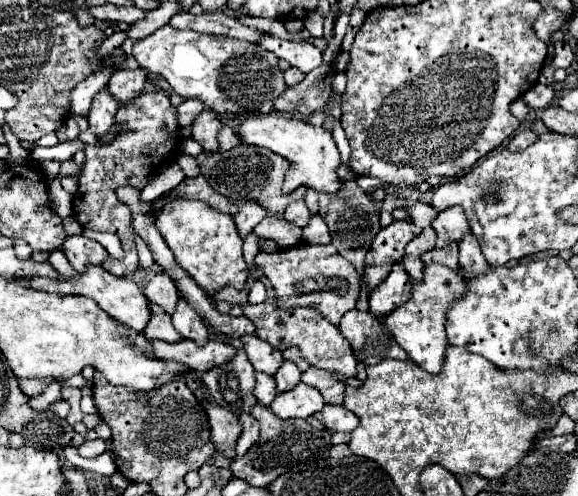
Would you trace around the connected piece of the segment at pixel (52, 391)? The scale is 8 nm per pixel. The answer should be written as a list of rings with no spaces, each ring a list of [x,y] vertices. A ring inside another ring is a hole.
[[[52,381],[50,385],[46,385],[46,389],[40,393],[40,395],[34,395],[34,397],[30,397],[30,405],[34,407],[34,409],[40,409],[40,411],[44,411],[44,409],[48,409],[54,401],[58,401],[60,399],[60,383],[58,381]]]

